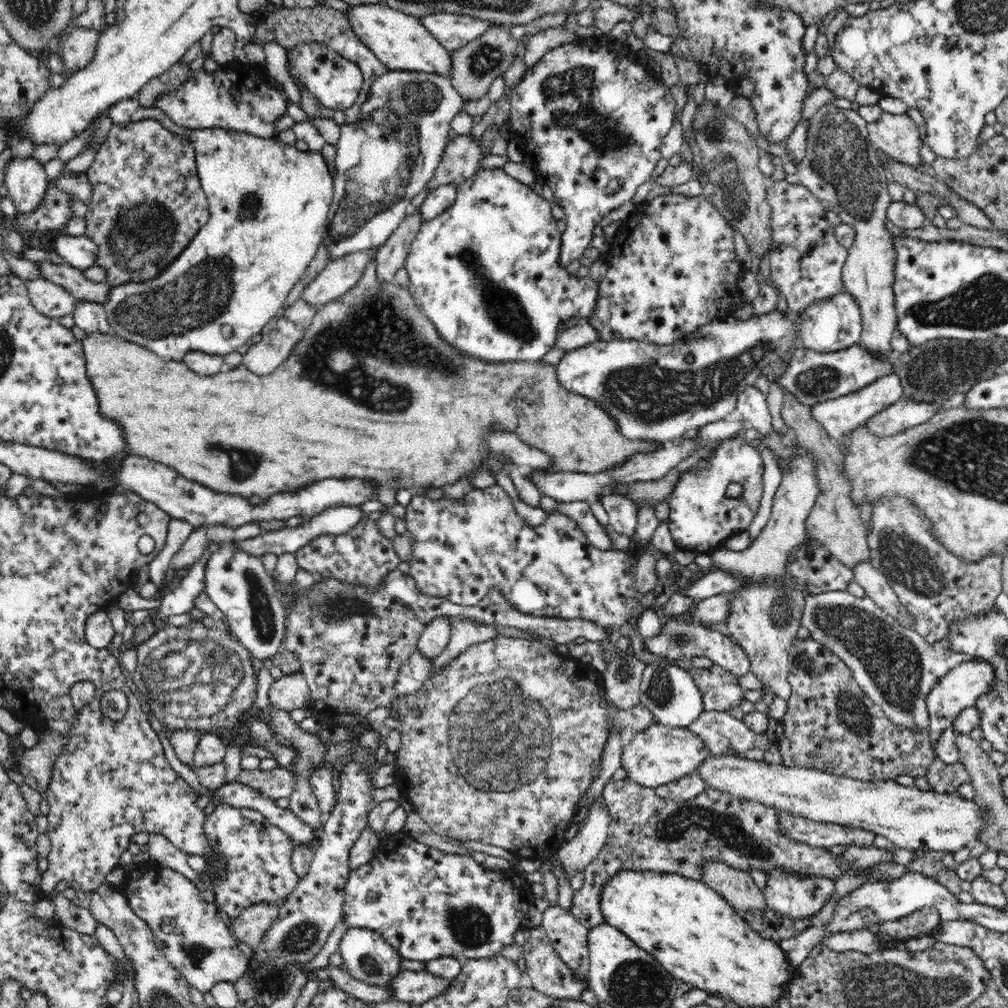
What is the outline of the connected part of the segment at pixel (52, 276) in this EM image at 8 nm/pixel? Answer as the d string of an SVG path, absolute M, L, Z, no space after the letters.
M47 260L38 261L36 265L38 265L38 277L59 284L71 292L77 300L92 300L100 304L106 302L111 286L88 279L80 269L68 263L56 265Z

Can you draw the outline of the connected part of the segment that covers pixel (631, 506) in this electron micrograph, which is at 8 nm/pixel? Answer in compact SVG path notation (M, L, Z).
M604 494L599 498L609 517L609 525L620 534L630 537L637 526L637 506L633 500L626 500L626 495Z

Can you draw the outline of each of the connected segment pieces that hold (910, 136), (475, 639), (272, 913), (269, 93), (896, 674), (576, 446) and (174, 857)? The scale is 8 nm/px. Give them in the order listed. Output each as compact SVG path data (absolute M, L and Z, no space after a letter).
M883 112L877 122L867 124L869 141L889 159L907 165L921 165L920 147L924 144L914 120L907 114Z
M454 619L451 622L451 636L446 648L433 660L431 676L444 672L456 657L469 646L493 639L500 635L494 627L478 625L468 619Z
M280 900L280 902L258 902L258 904L252 904L252 906L245 908L235 919L229 920L231 932L235 939L255 949L261 943L270 925L278 918L282 902L284 900Z
M235 59L228 65L221 65L214 74L200 69L177 91L160 95L155 106L162 109L170 121L183 128L220 128L270 138L276 135L276 119L286 114L287 96L270 81L272 79L262 73L262 69L249 68L243 61Z
M846 591L808 594L805 596L800 626L808 630L808 638L820 643L823 647L830 649L834 655L840 657L840 660L851 671L856 685L884 711L884 715L890 721L900 726L906 726L912 731L915 731L916 728L928 729L930 721L928 721L928 711L926 711L926 696L932 690L932 686L958 664L973 661L968 654L950 651L948 641L929 643L916 631L904 626L898 622L898 619L882 610L867 595L856 597Z
M372 262L346 295L318 307L310 328L287 361L264 376L256 376L242 364L236 370L202 378L184 362L166 361L116 335L86 333L80 343L86 375L98 397L98 412L104 419L120 424L127 454L146 456L172 466L188 480L244 498L256 494L266 500L273 494L294 492L327 478L361 478L377 486L376 500L387 510L396 504L398 489L451 485L468 472L474 474L480 464L484 470L469 478L469 483L474 489L483 489L496 485L490 472L502 470L504 462L510 462L506 456L488 460L486 436L492 424L516 432L526 444L552 456L556 464L550 472L580 470L596 474L626 462L634 452L650 448L652 442L624 438L614 420L592 399L566 391L556 379L556 365L537 361L486 363L458 351L436 330L416 307L408 288L376 281Z
M149 833L147 846L151 858L161 867L175 870L192 882L202 881L200 874L188 865L189 855L176 848L164 835Z

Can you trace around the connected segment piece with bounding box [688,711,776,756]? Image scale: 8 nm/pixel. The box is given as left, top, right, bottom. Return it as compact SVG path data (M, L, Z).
M704 711L688 728L705 742L713 756L722 755L730 748L741 754L752 749L766 752L776 743L774 737L752 732L742 719L738 720L726 711Z

